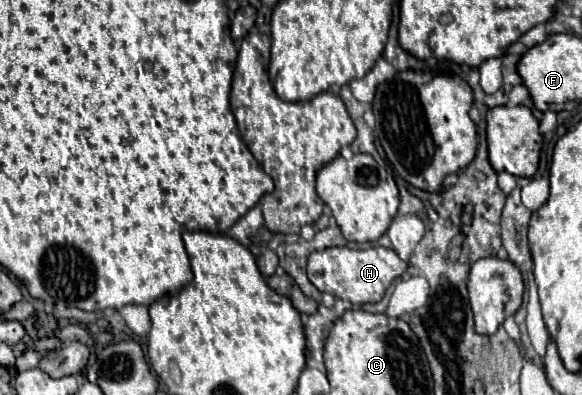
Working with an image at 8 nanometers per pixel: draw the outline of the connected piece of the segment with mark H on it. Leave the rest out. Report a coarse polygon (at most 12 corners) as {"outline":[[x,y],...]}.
{"outline":[[328,247],[308,279],[354,305],[378,303],[408,263],[392,249]]}

